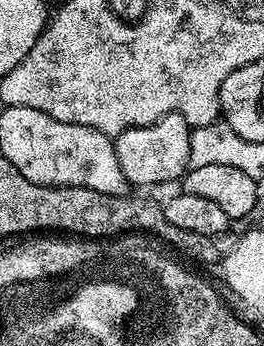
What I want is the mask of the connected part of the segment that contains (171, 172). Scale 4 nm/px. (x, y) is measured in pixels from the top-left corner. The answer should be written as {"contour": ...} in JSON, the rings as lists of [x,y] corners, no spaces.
{"contour":[[[166,115],[155,123],[130,127],[114,136],[117,161],[121,161],[121,173],[125,173],[128,184],[151,187],[154,183],[171,183],[175,178],[176,182],[188,170],[192,130],[185,117]]]}

